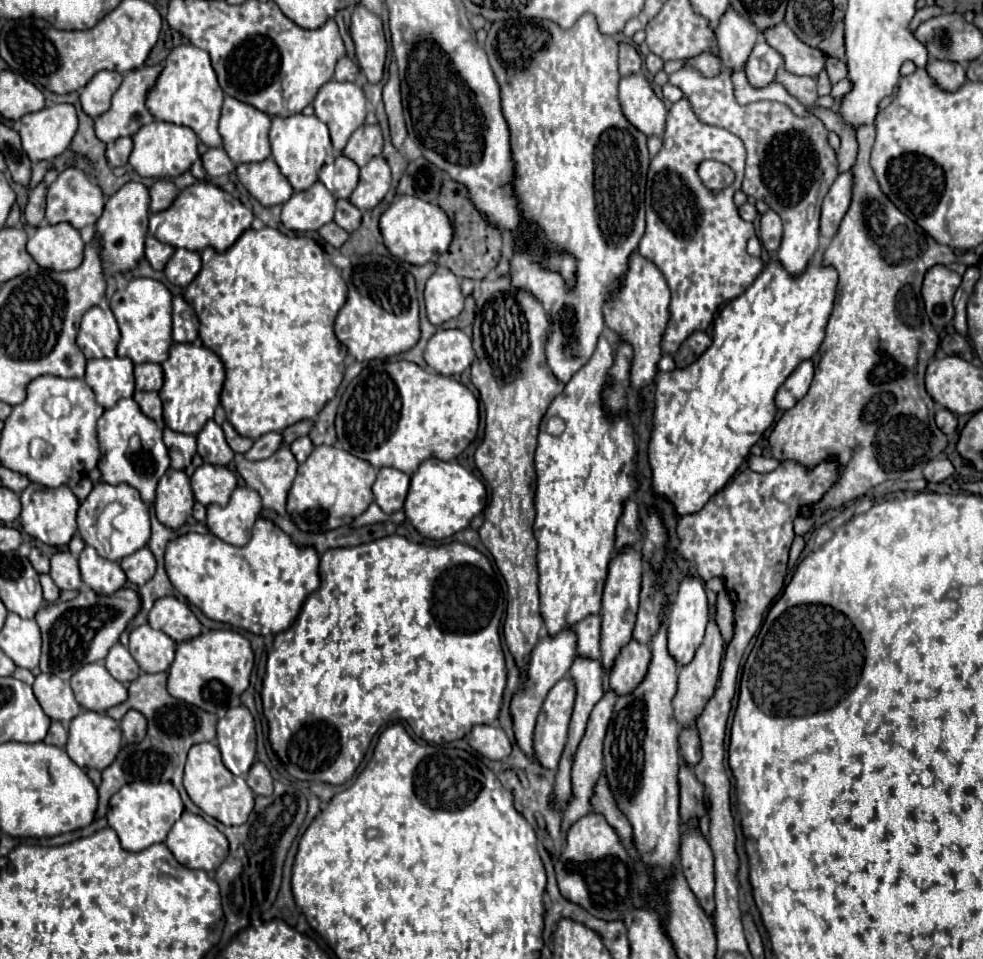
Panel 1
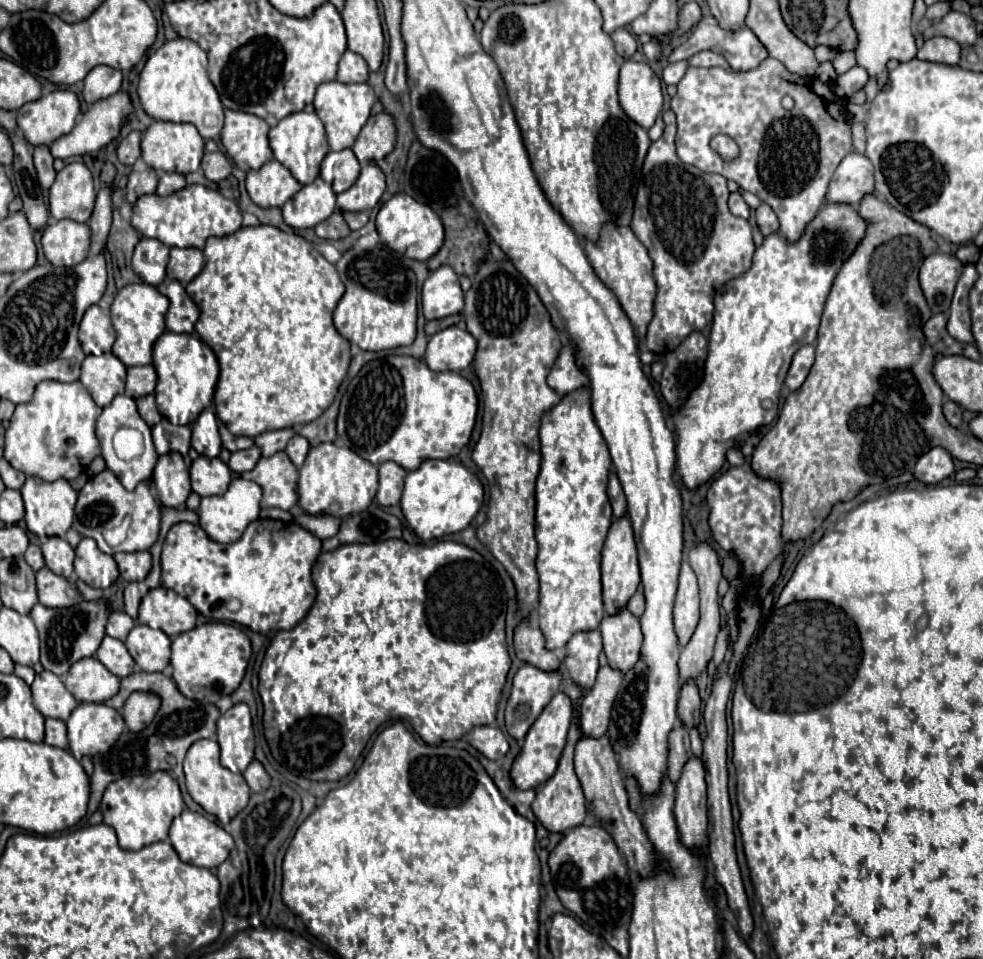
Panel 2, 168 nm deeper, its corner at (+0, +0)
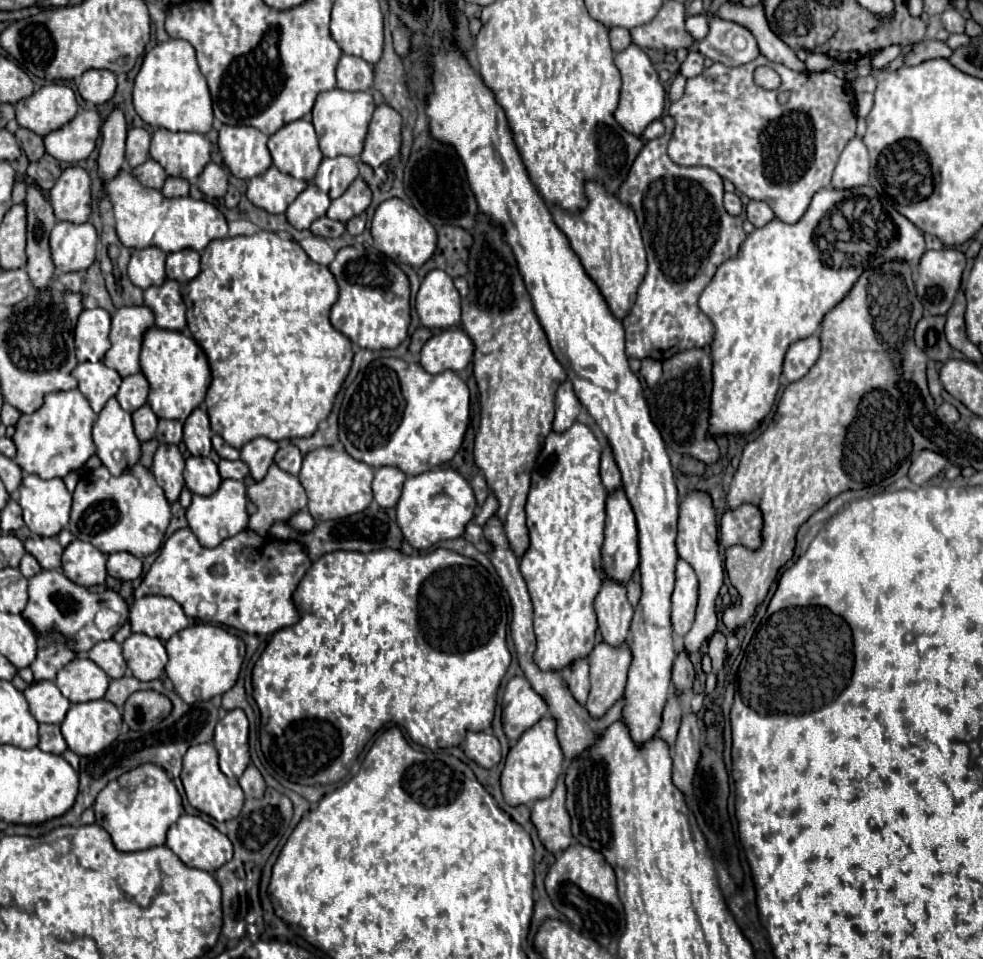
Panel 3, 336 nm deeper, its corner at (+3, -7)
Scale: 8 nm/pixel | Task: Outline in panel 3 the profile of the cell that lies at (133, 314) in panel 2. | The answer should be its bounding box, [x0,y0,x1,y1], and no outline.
[104,305,154,377]

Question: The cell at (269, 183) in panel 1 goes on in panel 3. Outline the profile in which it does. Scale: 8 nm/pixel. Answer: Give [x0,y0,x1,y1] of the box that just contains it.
[246,167,306,213]

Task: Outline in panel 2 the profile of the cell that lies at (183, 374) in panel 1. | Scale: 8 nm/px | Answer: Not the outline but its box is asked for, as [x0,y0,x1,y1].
[153,330,219,426]

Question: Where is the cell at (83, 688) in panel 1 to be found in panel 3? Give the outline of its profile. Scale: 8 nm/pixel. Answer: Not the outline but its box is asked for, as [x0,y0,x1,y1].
[56,657,110,703]

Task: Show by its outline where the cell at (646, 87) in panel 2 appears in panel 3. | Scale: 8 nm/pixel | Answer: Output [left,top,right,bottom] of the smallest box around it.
[614,45,664,135]

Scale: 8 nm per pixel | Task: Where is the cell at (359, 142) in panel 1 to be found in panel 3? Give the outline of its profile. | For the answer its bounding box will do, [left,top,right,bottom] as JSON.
[360,103,400,167]

